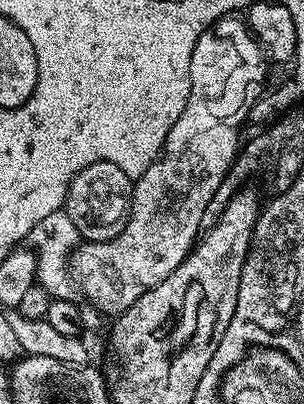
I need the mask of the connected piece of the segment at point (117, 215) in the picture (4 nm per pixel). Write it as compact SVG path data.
M92 162L92 166L84 166L80 174L66 191L64 210L68 218L72 218L72 226L76 226L79 237L83 241L95 240L104 242L116 238L120 230L124 230L126 219L130 216L130 197L132 195L132 178L120 170L112 162Z

